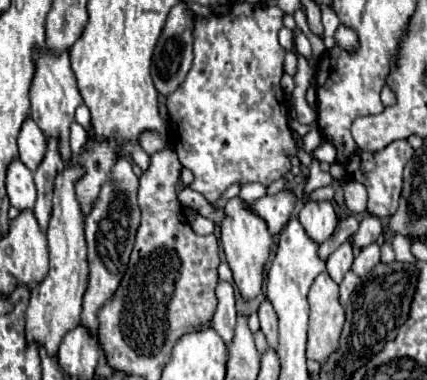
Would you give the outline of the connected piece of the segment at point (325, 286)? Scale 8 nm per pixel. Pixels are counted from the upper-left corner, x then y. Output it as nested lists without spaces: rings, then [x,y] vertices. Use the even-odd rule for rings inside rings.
[[[321,272],[309,290],[309,330],[307,330],[307,358],[323,362],[327,354],[335,352],[339,330],[345,322],[345,310],[339,304],[339,286],[327,272]]]

